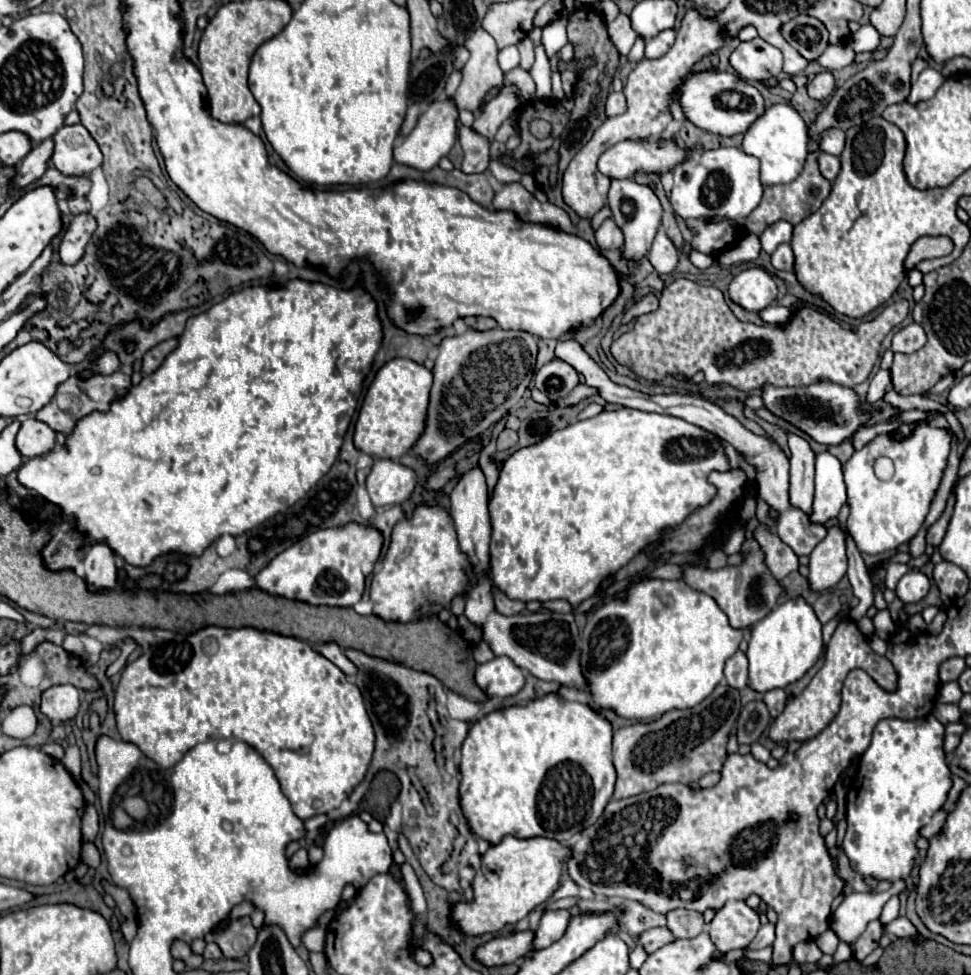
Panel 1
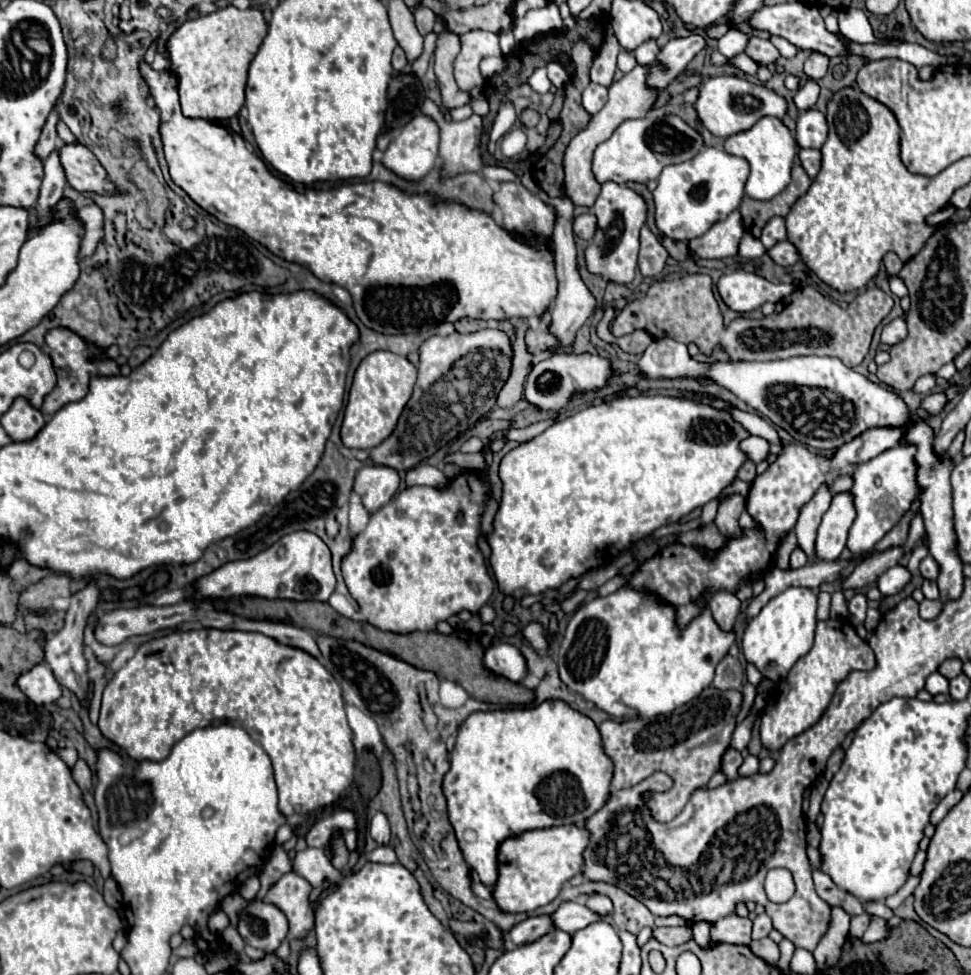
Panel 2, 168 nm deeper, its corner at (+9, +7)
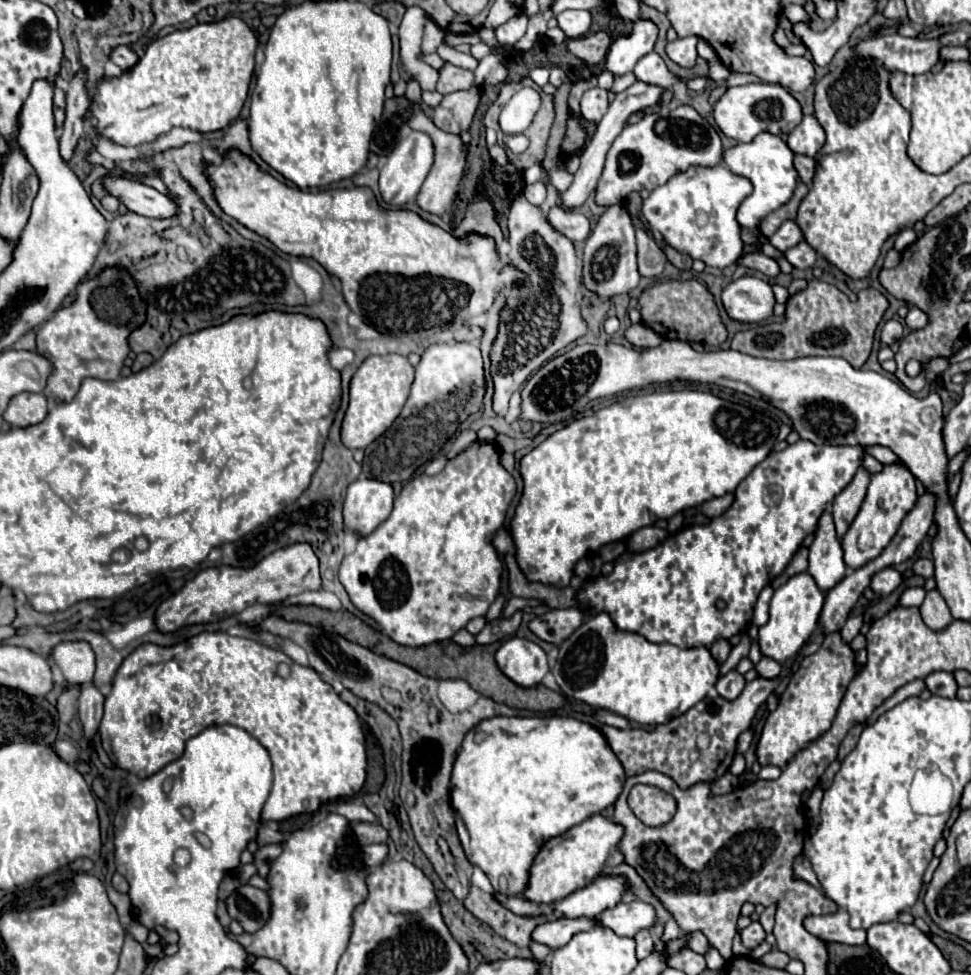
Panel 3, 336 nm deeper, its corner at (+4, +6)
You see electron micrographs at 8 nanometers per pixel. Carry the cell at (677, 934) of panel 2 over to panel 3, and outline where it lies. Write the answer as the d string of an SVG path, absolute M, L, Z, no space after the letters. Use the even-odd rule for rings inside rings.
M693 932L691 934L691 942L687 942L687 946L699 954L705 954L707 948L709 948L709 940L705 938L703 932Z

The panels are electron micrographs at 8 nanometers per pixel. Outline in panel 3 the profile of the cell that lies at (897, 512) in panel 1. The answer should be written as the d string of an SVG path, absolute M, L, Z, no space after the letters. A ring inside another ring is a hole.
M885 464L881 472L871 476L867 498L849 526L847 534L841 540L843 554L845 554L845 564L849 568L861 568L869 560L877 558L883 548L889 544L889 540L895 536L901 520L913 510L917 502L917 486L915 486L915 476L907 470L905 464Z

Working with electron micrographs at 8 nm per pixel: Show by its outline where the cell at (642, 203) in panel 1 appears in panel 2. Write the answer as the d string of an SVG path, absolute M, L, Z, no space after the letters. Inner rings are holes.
M606 183L602 185L602 193L594 203L596 215L596 233L590 245L584 251L586 267L590 273L600 275L604 281L614 281L626 285L634 279L636 273L636 259L638 259L638 235L640 227L646 223L646 201L628 189L626 185Z

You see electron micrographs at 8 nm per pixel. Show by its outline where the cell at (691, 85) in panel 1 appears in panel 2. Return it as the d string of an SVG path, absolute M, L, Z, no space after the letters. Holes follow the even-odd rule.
M730 75L706 79L700 85L700 97L694 107L698 111L702 125L710 133L720 135L720 137L730 137L740 131L748 131L762 117L776 117L782 121L784 115L788 113L786 99L782 95L778 95L776 91L772 91L764 85L754 85L740 77L730 77Z

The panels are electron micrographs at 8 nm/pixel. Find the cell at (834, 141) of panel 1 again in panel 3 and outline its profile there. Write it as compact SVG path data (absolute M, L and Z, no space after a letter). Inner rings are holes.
M813 114L803 116L801 124L789 134L787 144L795 154L815 156L825 144L825 130L819 126L819 122Z

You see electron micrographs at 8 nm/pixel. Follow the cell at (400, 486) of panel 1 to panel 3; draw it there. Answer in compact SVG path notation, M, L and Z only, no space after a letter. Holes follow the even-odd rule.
M357 478L349 484L343 518L345 528L359 534L373 532L393 510L393 486L373 478Z

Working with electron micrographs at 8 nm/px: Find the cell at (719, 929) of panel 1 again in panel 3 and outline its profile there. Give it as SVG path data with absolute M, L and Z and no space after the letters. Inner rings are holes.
M751 922L747 928L741 930L741 942L745 948L755 948L761 940L765 940L765 932L759 922Z

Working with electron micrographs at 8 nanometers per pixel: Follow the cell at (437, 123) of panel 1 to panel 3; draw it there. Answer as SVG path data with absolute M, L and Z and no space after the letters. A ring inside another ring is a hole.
M411 130L389 154L385 166L381 168L381 176L379 176L379 188L381 188L381 196L385 202L395 204L395 206L403 206L411 200L415 200L415 196L421 190L421 184L425 182L431 166L433 166L433 158L435 158L435 148L431 138L425 132L415 132Z

